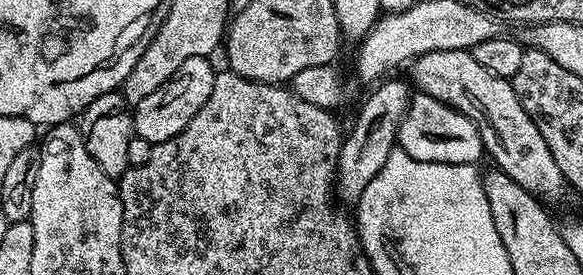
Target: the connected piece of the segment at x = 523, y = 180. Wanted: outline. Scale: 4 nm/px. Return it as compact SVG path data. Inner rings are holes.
M459 49L423 53L412 60L412 67L411 83L418 92L435 97L435 101L443 101L477 124L485 155L497 162L494 163L496 170L507 173L511 181L542 201L550 201L567 191L563 173L559 173L559 165L555 165L555 157L551 157L543 133L539 133L535 121L527 117L527 109L523 109L510 80L495 77L491 69L483 69L483 65L475 61L472 51Z

